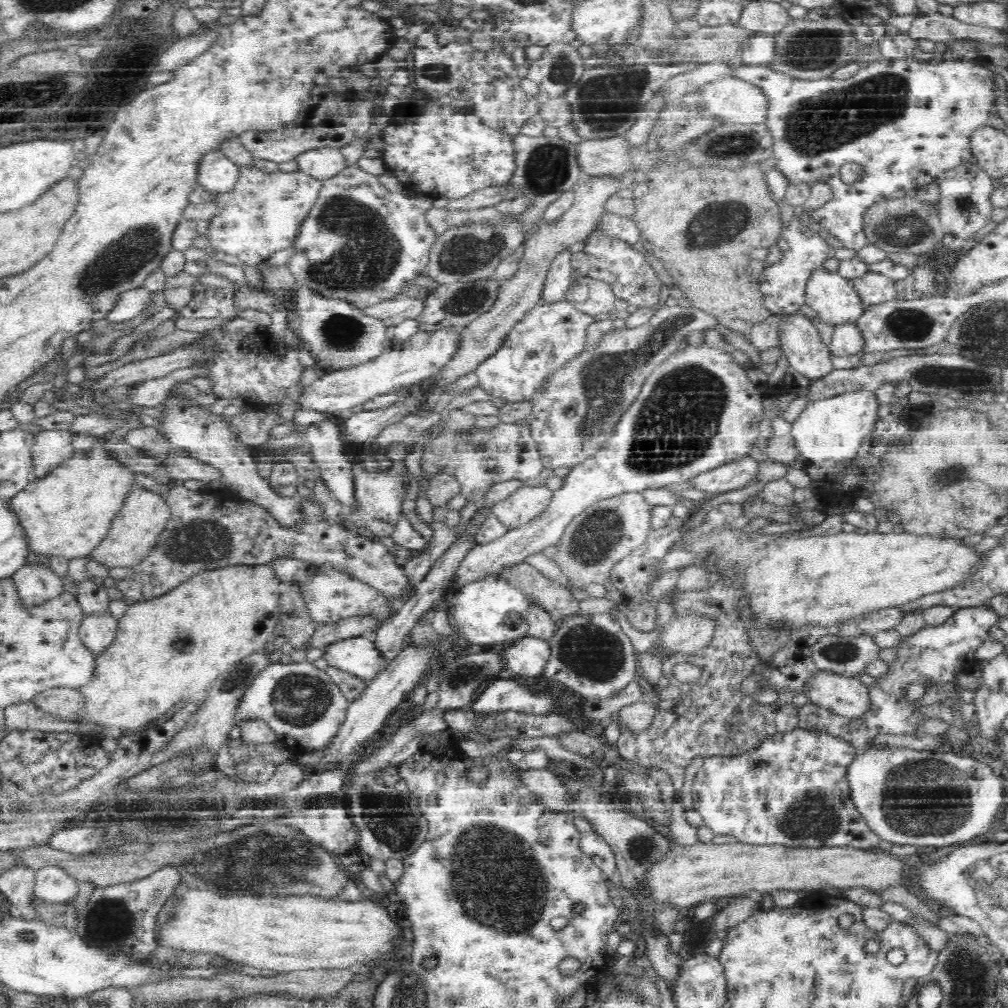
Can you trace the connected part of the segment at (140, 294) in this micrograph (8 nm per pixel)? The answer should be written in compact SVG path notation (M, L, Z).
M145 287L127 290L120 295L115 307L107 314L108 322L128 322L132 318L142 318L142 312L148 307L151 292Z

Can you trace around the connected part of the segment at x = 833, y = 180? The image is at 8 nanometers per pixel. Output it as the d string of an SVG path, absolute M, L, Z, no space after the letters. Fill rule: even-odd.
M956 41L954 51L958 54L958 59L948 59L939 64L931 64L929 61L919 61L913 57L907 59L885 59L880 62L872 62L872 64L868 64L868 66L864 66L864 68L861 66L856 76L852 76L852 78L846 80L834 80L831 76L813 81L798 80L796 78L790 78L790 76L776 73L770 70L767 65L754 64L742 64L736 66L736 68L730 68L728 70L728 76L732 77L732 79L750 83L753 87L760 89L760 91L764 93L764 98L768 101L769 106L764 118L764 123L774 137L772 169L782 173L790 186L799 187L800 184L804 184L806 188L811 189L817 182L826 182L826 184L829 184L833 192L833 198L822 207L813 211L811 213L811 218L823 229L826 229L829 233L838 238L843 243L844 247L858 251L868 245L866 235L864 234L864 230L862 230L862 214L864 214L866 208L886 198L890 198L891 194L894 194L894 192L900 192L900 190L904 190L904 192L914 192L916 190L918 191L920 188L924 188L924 186L928 186L928 184L934 184L942 172L965 163L970 155L970 132L972 132L974 128L986 124L990 113L995 113L995 106L993 104L995 101L993 89L995 86L993 80L996 75L990 71L990 62L988 62L989 65L985 67L979 65L981 61L973 56L973 48L971 48L970 41ZM846 162L856 162L863 165L864 168L863 179L851 187L844 184L840 177L840 168L842 168Z

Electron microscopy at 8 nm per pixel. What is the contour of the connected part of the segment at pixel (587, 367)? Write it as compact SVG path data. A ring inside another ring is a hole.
M664 305L658 308L656 314L646 324L611 331L603 336L602 342L596 349L582 351L582 354L571 360L564 370L552 376L548 390L542 396L536 396L536 400L532 402L533 411L526 418L544 466L552 470L562 466L573 469L594 458L604 448L608 448L608 443L616 434L615 430L620 426L626 412L632 408L632 404L639 399L642 388L652 376L652 372L655 372L669 356L681 350L683 341L690 332L717 328L716 319L692 306Z

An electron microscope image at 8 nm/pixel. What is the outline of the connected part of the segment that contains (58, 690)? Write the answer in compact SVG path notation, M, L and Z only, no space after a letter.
M54 687L39 692L31 700L35 707L56 716L69 718L84 702L78 689L70 687Z

